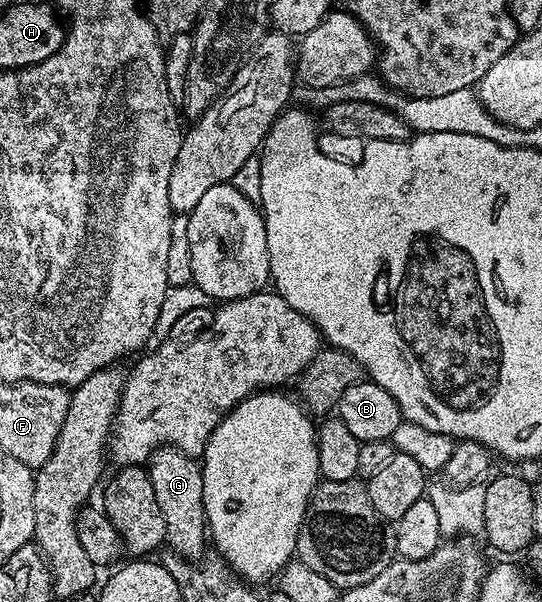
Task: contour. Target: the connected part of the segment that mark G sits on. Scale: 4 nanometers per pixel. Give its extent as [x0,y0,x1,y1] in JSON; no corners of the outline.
[149,446,209,562]

